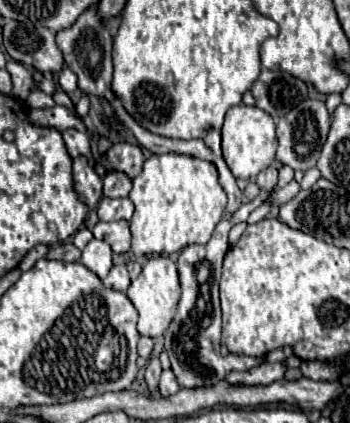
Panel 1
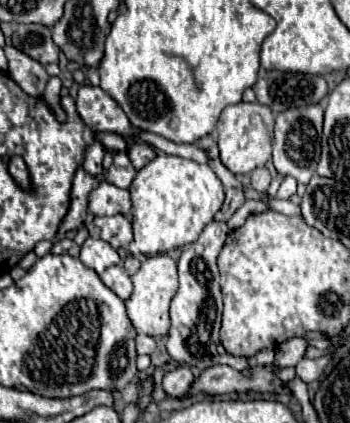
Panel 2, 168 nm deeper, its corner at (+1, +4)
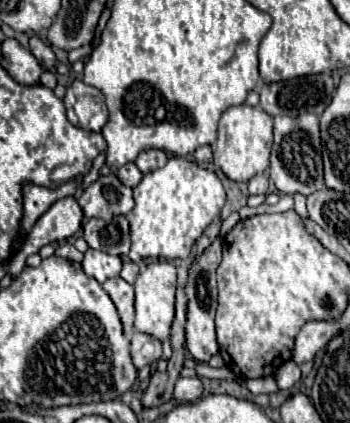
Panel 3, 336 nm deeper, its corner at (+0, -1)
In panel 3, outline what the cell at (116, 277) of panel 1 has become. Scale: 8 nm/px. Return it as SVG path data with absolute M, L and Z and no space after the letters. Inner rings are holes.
M120 276L106 280L102 286L118 308L126 336L132 336L132 332L134 332L134 286L128 284Z

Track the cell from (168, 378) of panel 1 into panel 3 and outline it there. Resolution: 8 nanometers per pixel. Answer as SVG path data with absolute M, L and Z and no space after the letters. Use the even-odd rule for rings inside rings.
M178 378L174 386L174 400L184 404L184 402L196 402L200 396L202 396L200 378Z

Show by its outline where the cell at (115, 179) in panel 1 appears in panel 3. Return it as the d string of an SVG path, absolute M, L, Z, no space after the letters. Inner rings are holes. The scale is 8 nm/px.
M130 162L130 164L120 166L120 168L116 170L116 176L122 180L122 184L126 184L128 188L134 188L134 186L140 182L142 172L138 170L138 166L136 166L134 162Z

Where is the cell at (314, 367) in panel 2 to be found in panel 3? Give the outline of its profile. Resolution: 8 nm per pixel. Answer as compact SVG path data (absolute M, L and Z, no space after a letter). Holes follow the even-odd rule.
M290 360L290 362L284 362L284 364L276 370L274 378L276 378L280 390L288 390L288 388L292 388L292 386L300 380L300 368L298 368L292 360Z

